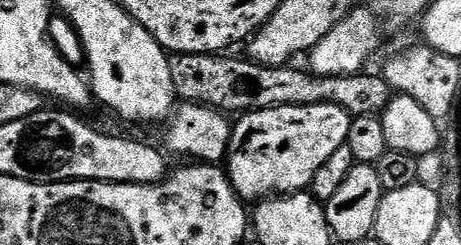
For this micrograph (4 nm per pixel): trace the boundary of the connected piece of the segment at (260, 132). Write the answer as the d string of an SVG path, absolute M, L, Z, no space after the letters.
M316 103L302 107L276 107L275 109L259 109L247 111L240 116L238 123L232 124L233 132L229 138L229 154L227 156L227 174L229 184L235 189L242 201L260 201L279 195L291 195L312 188L315 173L319 173L323 161L335 153L335 149L346 146L349 141L349 130L354 116L339 105Z

